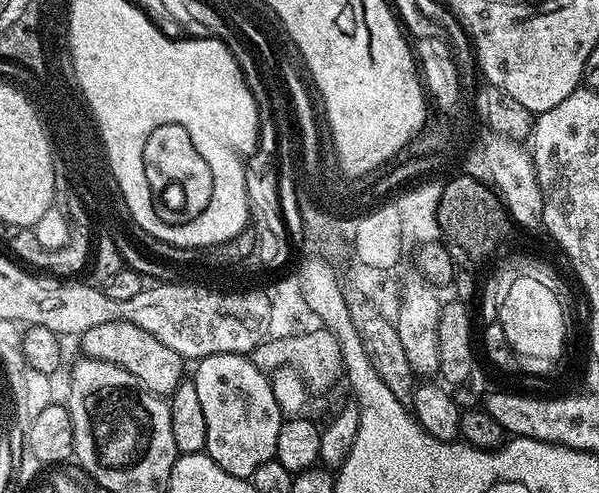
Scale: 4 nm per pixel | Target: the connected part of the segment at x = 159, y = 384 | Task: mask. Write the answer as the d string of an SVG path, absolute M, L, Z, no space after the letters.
M110 321L106 325L97 325L82 336L83 354L94 359L105 359L111 363L122 365L135 379L143 383L144 388L161 397L171 396L179 383L185 382L183 355L174 353L158 337L146 333L146 329L138 329L138 325L130 325L126 321Z

